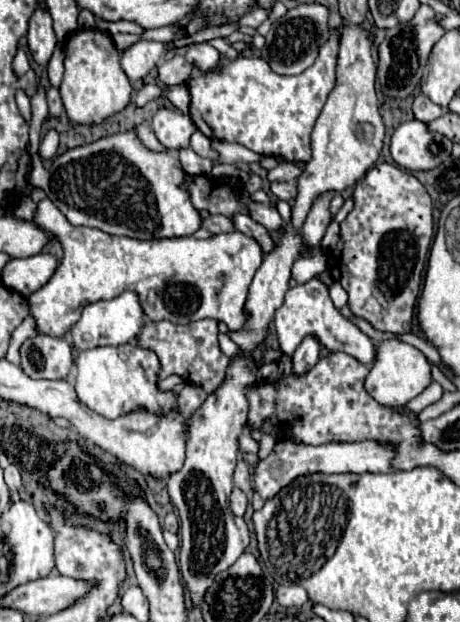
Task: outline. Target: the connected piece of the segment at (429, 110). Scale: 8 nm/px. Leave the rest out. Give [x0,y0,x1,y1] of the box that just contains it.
[413,94,443,122]

